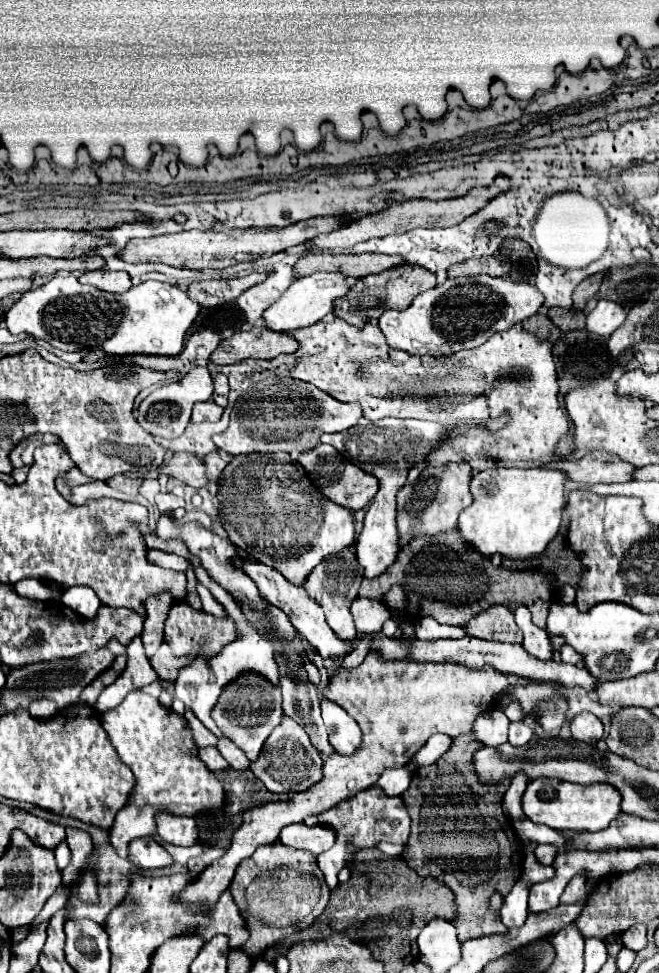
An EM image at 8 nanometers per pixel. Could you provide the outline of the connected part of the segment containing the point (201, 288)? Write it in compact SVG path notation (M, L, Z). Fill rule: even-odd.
M207 280L207 282L193 282L189 286L189 296L201 306L219 306L227 300L233 300L233 290L229 280Z

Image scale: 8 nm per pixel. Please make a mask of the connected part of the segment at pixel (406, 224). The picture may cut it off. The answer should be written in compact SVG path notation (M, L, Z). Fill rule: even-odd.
M499 176L493 184L489 186L475 186L473 190L469 190L465 196L459 198L449 198L449 200L407 200L401 204L393 204L387 210L381 210L377 214L369 214L363 216L359 220L353 220L351 224L335 230L333 234L321 234L321 238L313 240L313 242L305 242L307 248L323 248L323 250L331 250L331 248L351 248L353 244L365 242L369 238L381 238L381 236L389 236L389 234L399 234L399 232L409 232L413 228L447 228L447 226L455 226L459 222L463 222L467 216L479 212L481 208L487 206L489 200L497 198L499 194L507 192L511 188L509 178Z

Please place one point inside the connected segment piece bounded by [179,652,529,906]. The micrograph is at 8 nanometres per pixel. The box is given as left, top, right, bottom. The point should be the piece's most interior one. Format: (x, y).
(398, 704)

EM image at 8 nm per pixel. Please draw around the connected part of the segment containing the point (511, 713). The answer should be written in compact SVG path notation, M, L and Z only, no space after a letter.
M513 700L513 702L509 702L509 704L505 706L505 716L507 716L509 720L523 720L523 718L525 718L525 712L523 712L521 704L519 704L517 700Z

